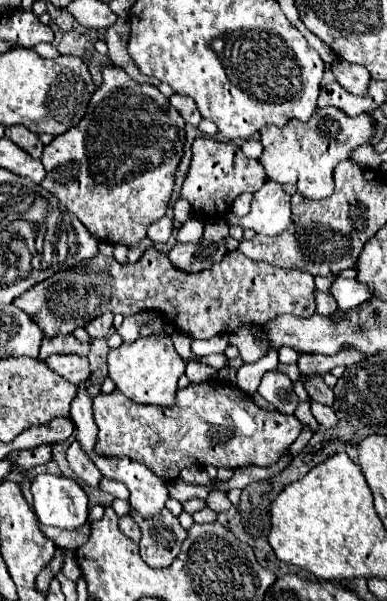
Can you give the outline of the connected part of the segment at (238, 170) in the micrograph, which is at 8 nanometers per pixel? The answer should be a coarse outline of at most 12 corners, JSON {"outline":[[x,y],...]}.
{"outline":[[196,139],[182,197],[224,217],[264,167],[232,141]]}

